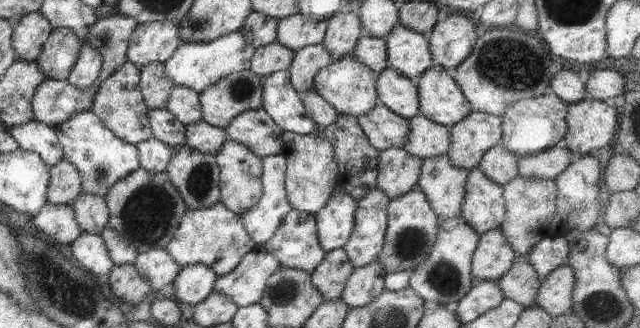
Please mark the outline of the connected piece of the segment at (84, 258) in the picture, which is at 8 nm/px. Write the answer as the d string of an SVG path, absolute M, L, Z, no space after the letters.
M81 233L70 243L73 259L91 275L106 275L114 266L100 234Z

